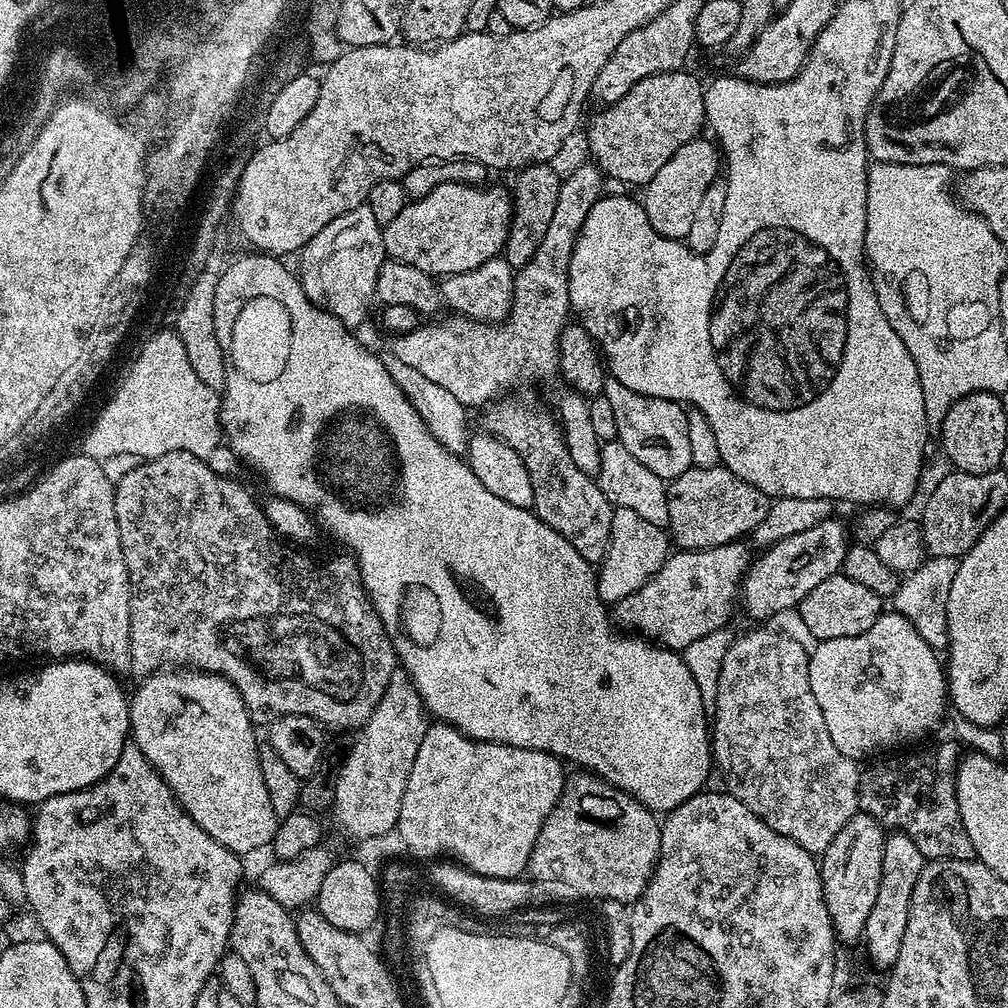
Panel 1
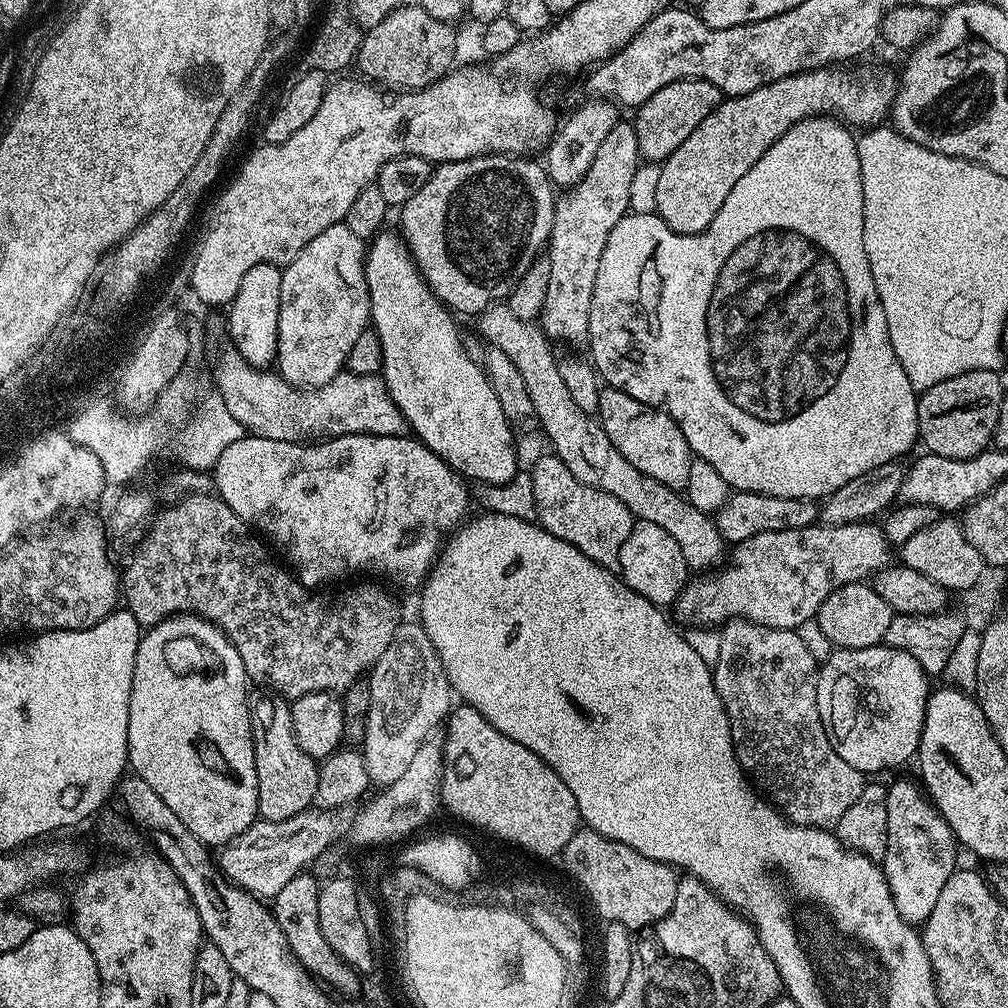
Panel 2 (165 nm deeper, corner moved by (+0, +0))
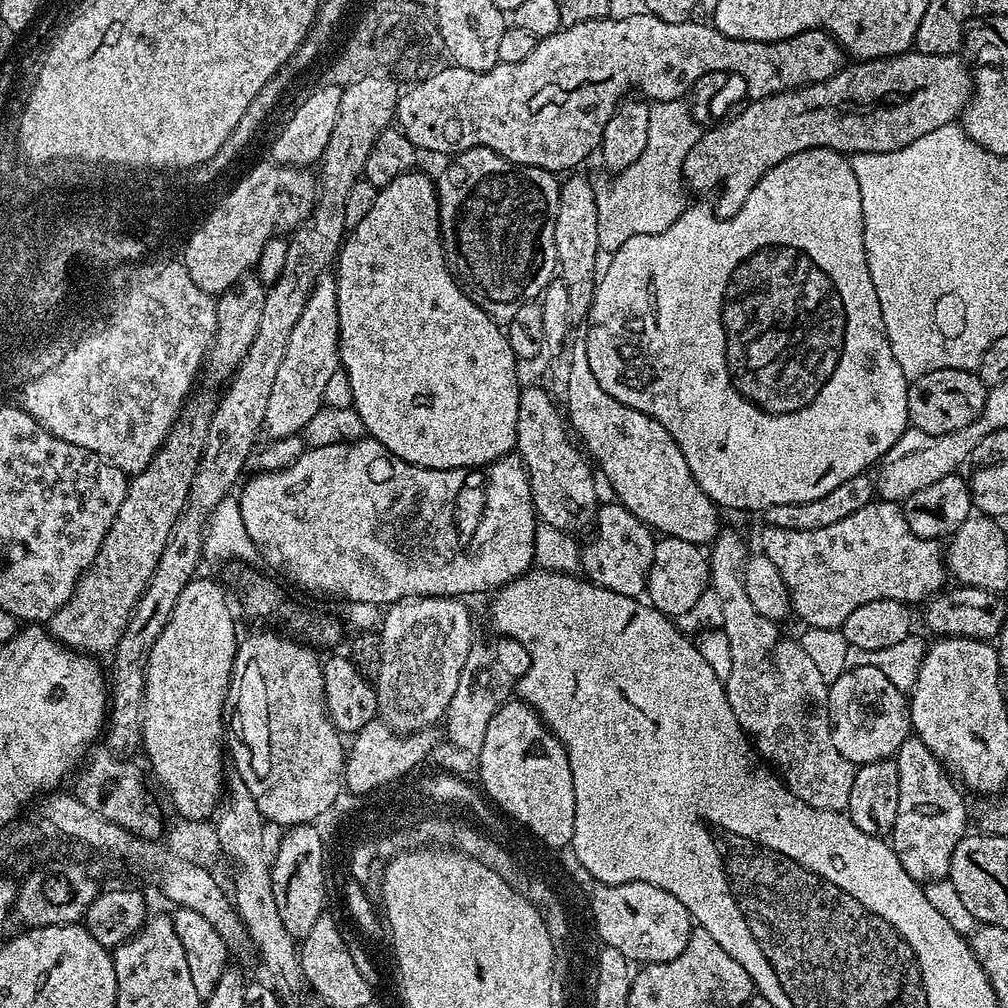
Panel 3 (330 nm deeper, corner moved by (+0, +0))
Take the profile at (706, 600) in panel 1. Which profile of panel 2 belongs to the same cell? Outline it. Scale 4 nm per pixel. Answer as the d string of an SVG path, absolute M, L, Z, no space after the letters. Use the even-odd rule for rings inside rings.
M817 522L798 530L770 530L766 534L754 534L754 538L746 538L731 549L728 568L721 567L711 574L689 579L675 602L675 619L684 626L723 626L729 620L742 619L749 624L799 630L802 622L816 618L822 602L826 602L831 592L847 584L867 581L880 569L887 568L890 563L888 551L890 545L883 527L876 522L842 526Z

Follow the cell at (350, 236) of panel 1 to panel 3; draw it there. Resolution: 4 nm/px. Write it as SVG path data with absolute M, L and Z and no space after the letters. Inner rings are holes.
M325 274L318 277L314 290L290 333L290 343L286 345L286 354L278 365L278 374L274 377L274 390L266 405L266 418L262 428L269 432L273 441L285 439L303 433L312 418L324 407L324 391L326 382L340 368L340 335L338 334L338 294L336 293L336 277Z

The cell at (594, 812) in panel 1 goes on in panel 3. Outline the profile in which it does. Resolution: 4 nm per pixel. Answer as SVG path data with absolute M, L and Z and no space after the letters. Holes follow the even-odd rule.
M650 882L600 889L596 893L596 918L591 923L595 935L600 935L601 945L622 950L629 962L640 966L678 958L694 931L694 921L686 906L682 906L674 894L650 886Z

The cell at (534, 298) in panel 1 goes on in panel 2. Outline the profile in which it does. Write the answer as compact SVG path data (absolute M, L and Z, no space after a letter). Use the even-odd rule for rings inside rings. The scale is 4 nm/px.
M627 122L618 123L614 130L610 130L610 134L606 134L584 177L557 199L552 233L546 249L546 258L550 262L550 287L546 289L546 302L542 302L538 317L538 323L549 341L561 340L564 344L580 345L587 341L590 330L590 298L594 298L594 278L598 278L598 262L602 262L602 250L606 250L606 238L610 238L610 230L618 226L623 216L629 215L630 182L634 182L634 174L641 163L635 127Z

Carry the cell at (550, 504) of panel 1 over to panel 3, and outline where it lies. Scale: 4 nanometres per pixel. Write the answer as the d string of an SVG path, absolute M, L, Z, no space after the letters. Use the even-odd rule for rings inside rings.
M618 502L601 503L594 513L596 533L592 541L583 545L580 563L587 579L606 590L614 590L614 594L626 594L637 598L645 595L648 587L648 571L654 562L654 546L657 537L653 529L630 510L626 510ZM588 571L588 572L586 572Z

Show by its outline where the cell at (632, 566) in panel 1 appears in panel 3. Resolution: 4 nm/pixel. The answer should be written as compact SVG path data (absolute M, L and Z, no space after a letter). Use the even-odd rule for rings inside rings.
M664 536L654 546L654 562L648 571L647 603L669 618L677 618L693 609L702 594L710 588L709 553L694 542Z

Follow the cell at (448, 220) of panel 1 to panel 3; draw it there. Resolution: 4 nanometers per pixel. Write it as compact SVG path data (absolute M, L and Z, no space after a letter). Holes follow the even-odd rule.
M471 148L465 152L457 152L451 157L452 160L444 168L440 180L435 181L436 197L440 203L440 237L444 243L444 253L448 259L448 266L452 269L453 276L460 283L469 298L486 314L490 314L497 324L507 325L509 320L522 310L522 306L533 303L543 293L544 287L554 279L558 272L556 262L556 251L554 250L554 226L556 225L556 215L558 214L558 198L560 197L561 181L553 173L542 170L541 168L531 168L510 162L502 158L494 150L489 148Z

